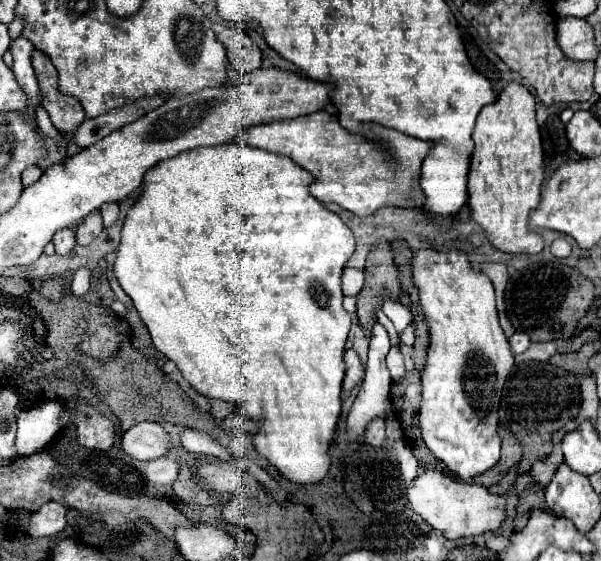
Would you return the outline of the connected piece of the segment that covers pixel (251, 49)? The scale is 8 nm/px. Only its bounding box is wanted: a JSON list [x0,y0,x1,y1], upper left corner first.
[216,29,262,73]

